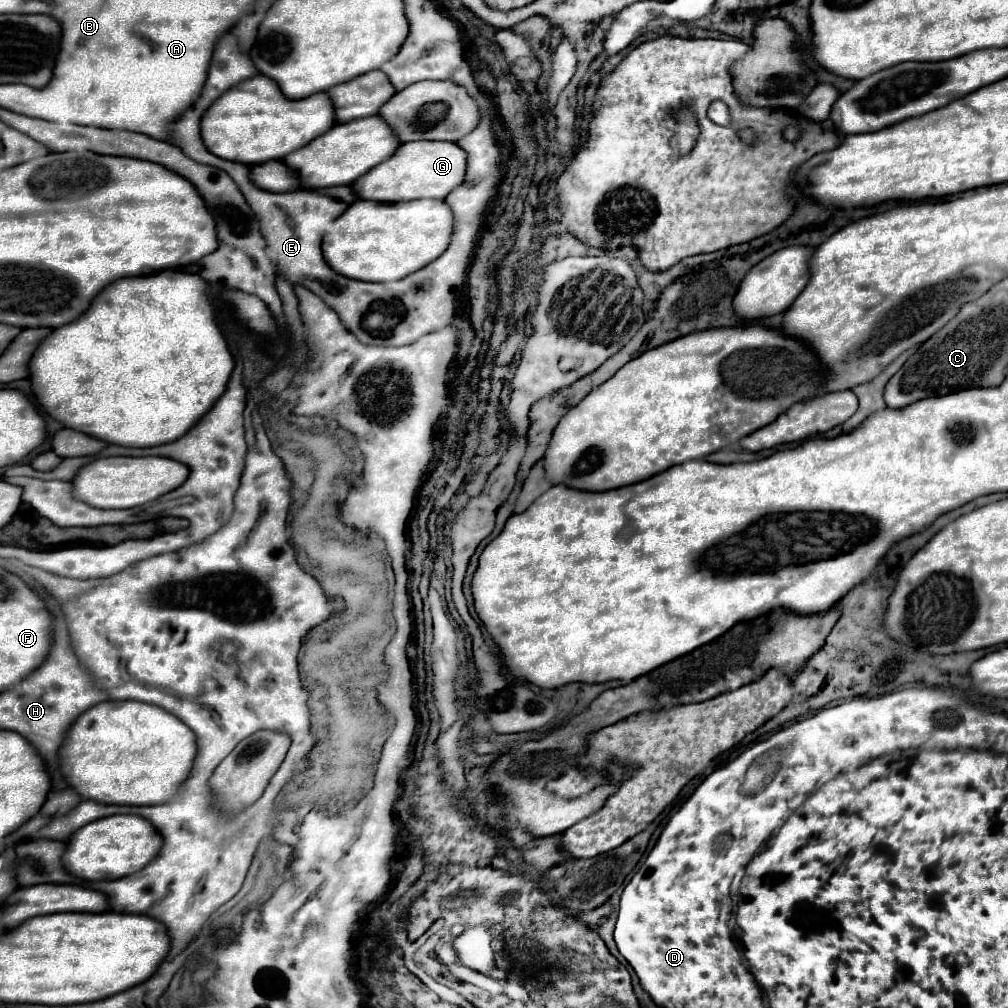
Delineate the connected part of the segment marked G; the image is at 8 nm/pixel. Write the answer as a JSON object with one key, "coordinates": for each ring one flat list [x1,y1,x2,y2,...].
{"coordinates":[[427,141,427,143,403,143,395,155,379,167,373,167,367,175,353,183,353,191,359,199,373,199,383,203,413,201,413,199,443,199,457,189,467,171,467,153,457,143]]}

